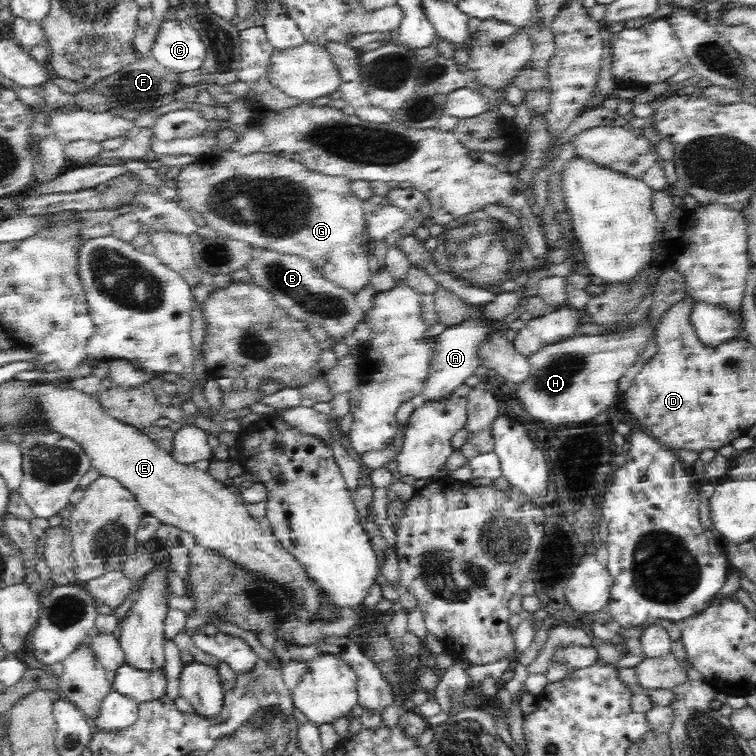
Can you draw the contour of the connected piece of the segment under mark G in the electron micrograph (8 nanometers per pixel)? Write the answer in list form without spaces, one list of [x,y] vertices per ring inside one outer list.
[[[216,150],[214,154],[203,157],[200,161],[191,163],[181,167],[181,171],[175,177],[177,181],[177,192],[182,202],[188,202],[186,211],[198,212],[204,217],[207,225],[215,231],[216,235],[224,236],[227,239],[239,240],[251,244],[256,249],[266,249],[272,252],[279,252],[285,255],[301,256],[309,260],[312,264],[317,265],[321,270],[321,274],[328,280],[336,283],[338,286],[349,290],[350,292],[358,292],[364,286],[369,284],[371,271],[368,269],[369,252],[371,251],[370,242],[368,242],[368,233],[366,233],[366,221],[364,215],[364,206],[366,202],[356,199],[356,196],[351,194],[351,182],[341,176],[327,176],[314,172],[306,168],[305,164],[284,158],[281,154],[275,155],[268,153],[265,150],[255,152],[254,154],[240,154],[234,150]]]

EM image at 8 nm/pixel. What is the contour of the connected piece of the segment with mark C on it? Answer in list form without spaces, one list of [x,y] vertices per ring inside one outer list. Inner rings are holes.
[[[171,15],[161,26],[151,57],[176,77],[182,72],[200,70],[207,58],[207,48],[190,23]]]

